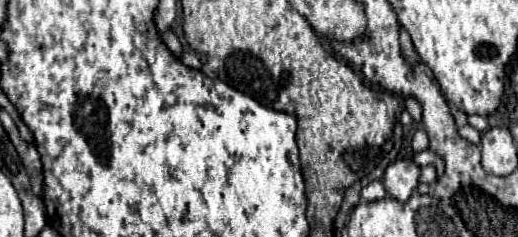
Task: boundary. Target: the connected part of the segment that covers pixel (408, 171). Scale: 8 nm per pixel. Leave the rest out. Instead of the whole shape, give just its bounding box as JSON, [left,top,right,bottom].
[384,158,422,202]

